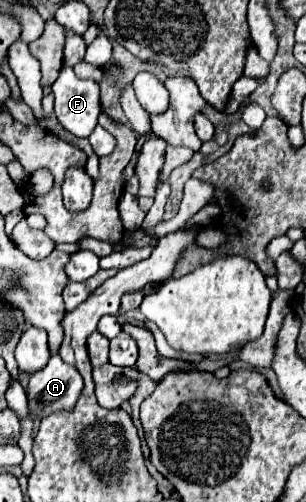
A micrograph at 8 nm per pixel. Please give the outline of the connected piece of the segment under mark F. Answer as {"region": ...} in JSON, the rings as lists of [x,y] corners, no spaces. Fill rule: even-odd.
{"region":[[[63,66],[57,82],[52,85],[55,94],[55,116],[61,126],[77,138],[87,138],[101,116],[99,84],[95,80],[77,78],[73,68]]]}

